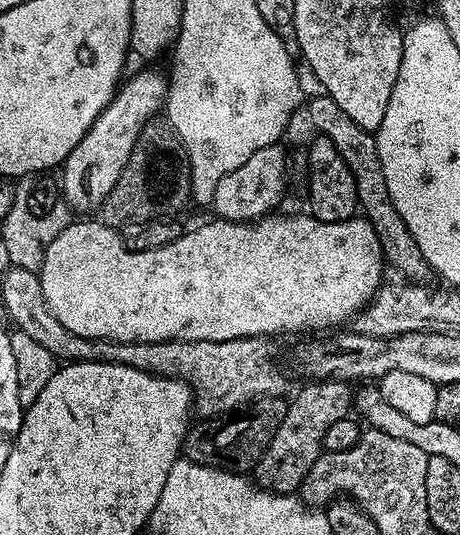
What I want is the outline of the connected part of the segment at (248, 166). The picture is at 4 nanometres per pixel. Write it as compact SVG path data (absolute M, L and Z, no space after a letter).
M282 144L261 147L257 155L249 155L241 167L229 171L217 183L213 208L214 216L225 221L257 221L266 217L279 205L287 189L287 153Z

